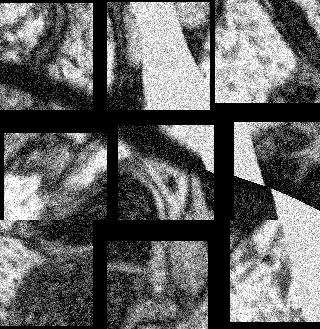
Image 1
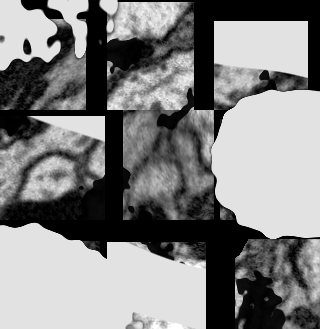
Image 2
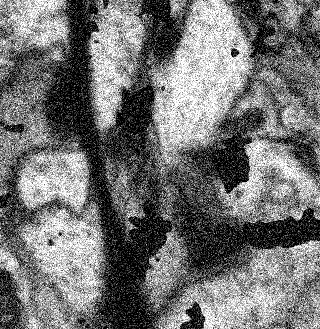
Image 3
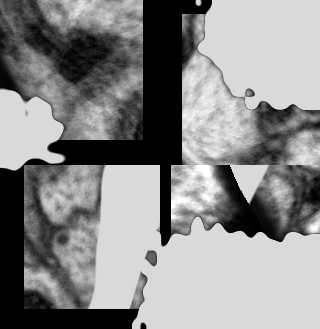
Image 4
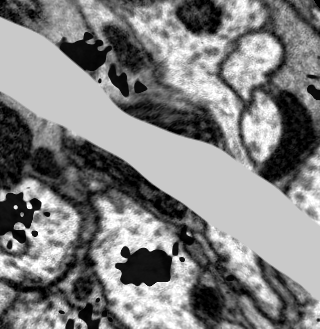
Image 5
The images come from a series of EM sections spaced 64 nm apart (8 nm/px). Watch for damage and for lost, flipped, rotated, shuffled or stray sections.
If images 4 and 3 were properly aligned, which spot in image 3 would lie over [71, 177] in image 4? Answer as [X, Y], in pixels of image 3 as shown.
[65, 172]

